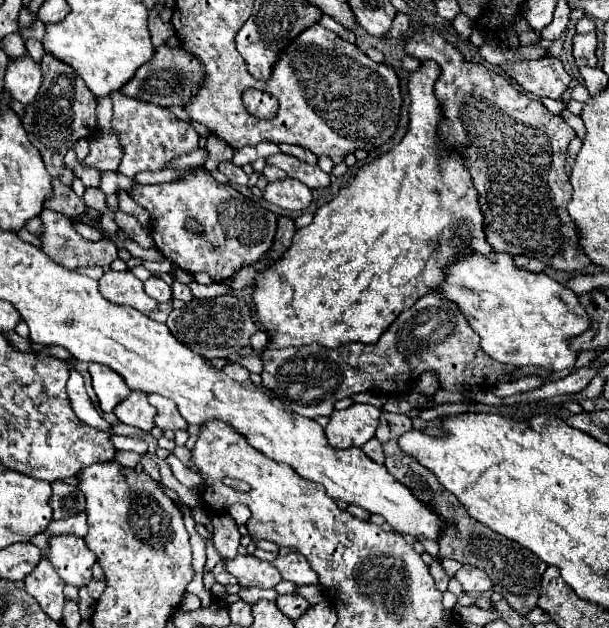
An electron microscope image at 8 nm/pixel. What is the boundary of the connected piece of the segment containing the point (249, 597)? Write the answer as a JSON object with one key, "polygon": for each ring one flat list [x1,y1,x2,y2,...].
{"polygon":[[241,586,239,590,239,598,247,604,255,604,257,600,261,598,267,598,267,600,275,600,277,598,277,592,275,590,263,590,263,588,245,588]]}

